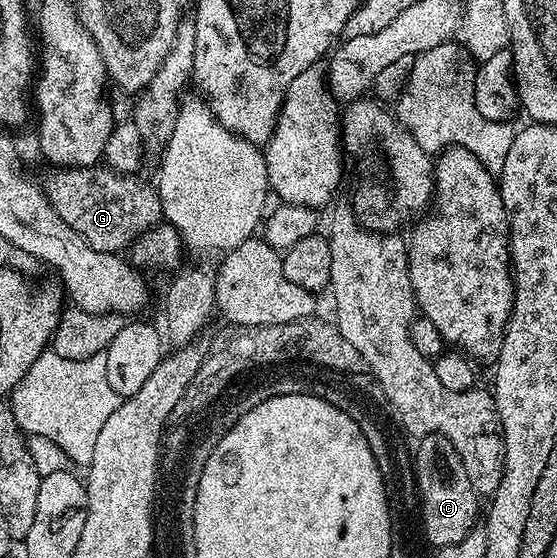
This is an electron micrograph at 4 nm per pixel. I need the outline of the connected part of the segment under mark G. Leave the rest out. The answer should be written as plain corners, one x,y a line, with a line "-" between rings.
107,166
56,167
42,182
50,205
94,249
120,253
131,248
140,236
162,222
162,205
157,188
143,183
136,175
119,175

